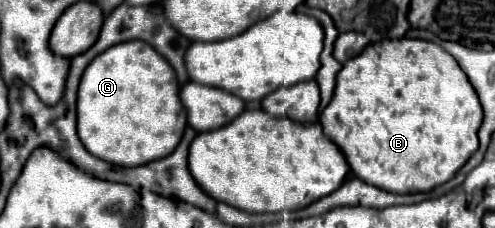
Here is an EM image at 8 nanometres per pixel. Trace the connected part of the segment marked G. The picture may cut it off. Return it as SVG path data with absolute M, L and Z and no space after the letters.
M124 41L94 57L86 67L78 89L78 135L84 147L114 165L134 167L172 153L186 129L186 109L178 97L178 79L172 65L146 41Z

